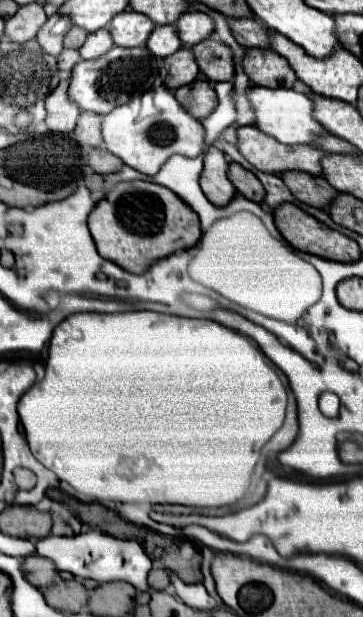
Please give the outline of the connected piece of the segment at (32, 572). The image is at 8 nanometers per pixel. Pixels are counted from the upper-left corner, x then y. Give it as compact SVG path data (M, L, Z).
M33 555L23 561L23 573L27 581L33 583L35 587L47 587L53 583L53 577L57 575L57 567L53 561Z

